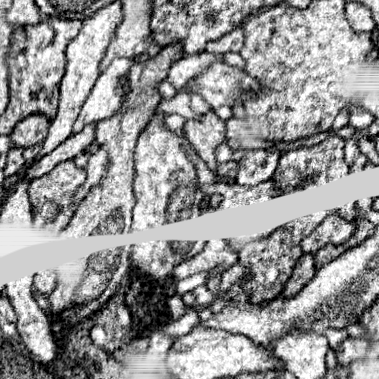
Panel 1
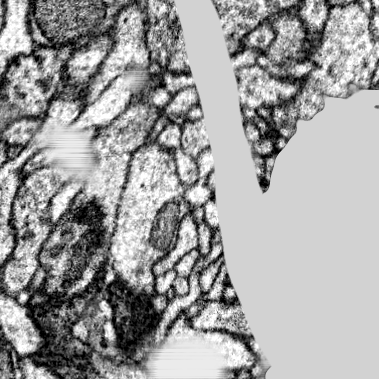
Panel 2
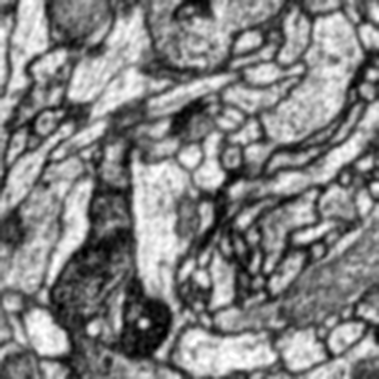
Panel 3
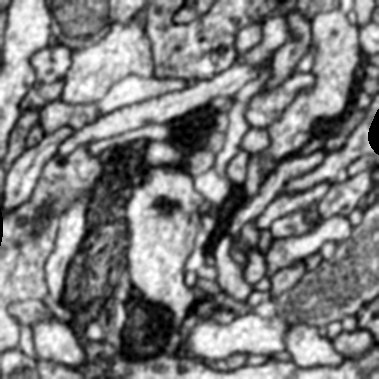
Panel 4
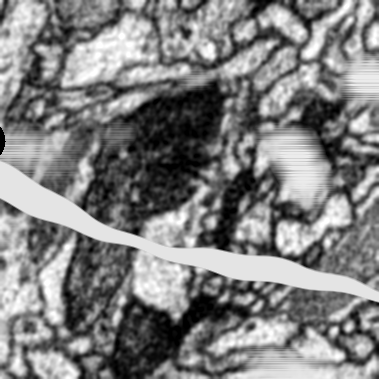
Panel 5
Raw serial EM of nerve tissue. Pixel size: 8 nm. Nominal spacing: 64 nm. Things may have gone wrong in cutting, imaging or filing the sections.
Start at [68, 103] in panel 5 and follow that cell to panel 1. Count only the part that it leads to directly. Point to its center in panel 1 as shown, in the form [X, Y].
[33, 130]

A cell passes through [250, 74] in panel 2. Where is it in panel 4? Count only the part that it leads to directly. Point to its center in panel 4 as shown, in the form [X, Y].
[268, 106]

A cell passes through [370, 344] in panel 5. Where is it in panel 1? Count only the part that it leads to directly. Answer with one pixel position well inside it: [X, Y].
[351, 350]

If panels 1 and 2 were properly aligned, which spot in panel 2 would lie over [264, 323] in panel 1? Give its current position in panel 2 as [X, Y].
[232, 320]

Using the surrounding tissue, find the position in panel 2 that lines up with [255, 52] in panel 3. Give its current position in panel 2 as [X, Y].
[273, 41]

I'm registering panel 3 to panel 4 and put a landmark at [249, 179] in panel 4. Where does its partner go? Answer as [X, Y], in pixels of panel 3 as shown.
[245, 166]

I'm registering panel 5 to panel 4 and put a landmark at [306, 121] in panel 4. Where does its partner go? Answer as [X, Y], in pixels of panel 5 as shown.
[307, 109]

